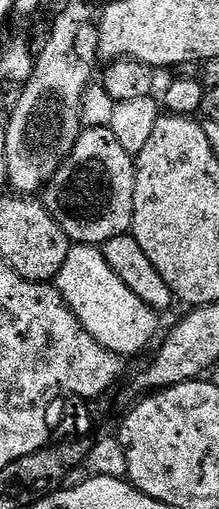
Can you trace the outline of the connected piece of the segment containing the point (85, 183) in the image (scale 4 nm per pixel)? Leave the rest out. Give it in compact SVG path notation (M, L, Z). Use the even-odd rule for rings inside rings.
M109 126L85 127L68 156L44 185L42 200L69 241L103 246L110 238L123 236L131 229L135 189L134 156L122 148L114 130Z

